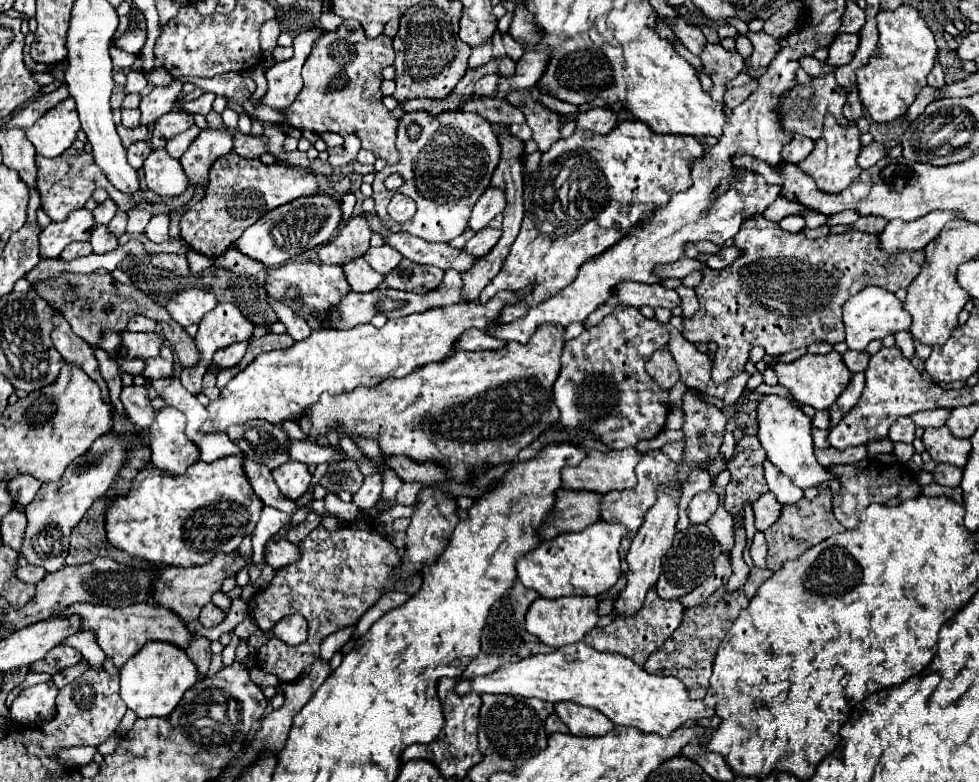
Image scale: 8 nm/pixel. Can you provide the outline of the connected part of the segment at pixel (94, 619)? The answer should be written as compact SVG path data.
M73 604L73 608L67 608L65 612L59 612L59 614L65 614L65 616L79 614L83 618L83 630L91 630L91 628L95 630L99 646L115 662L117 668L121 668L131 656L135 656L151 640L169 642L185 650L193 638L185 622L173 610L163 606L131 604L127 608L109 608L109 606L93 606L93 604Z

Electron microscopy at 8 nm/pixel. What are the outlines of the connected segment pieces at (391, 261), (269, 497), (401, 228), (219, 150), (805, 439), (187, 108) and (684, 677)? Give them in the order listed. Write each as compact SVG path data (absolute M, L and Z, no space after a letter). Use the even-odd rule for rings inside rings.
M383 244L379 248L369 248L369 252L365 252L363 258L383 276L391 274L399 266L399 262L403 260L403 256L397 250L389 248L387 244Z
M243 456L243 458L245 458L245 472L251 480L251 486L253 486L255 494L265 502L265 506L277 508L277 510L287 512L287 514L295 514L299 510L297 504L293 500L289 500L287 496L281 496L277 484L273 484L271 470L265 468L263 464L249 460L247 456Z
M407 112L399 120L397 128L397 150L401 154L399 164L385 166L381 172L375 174L373 182L373 200L375 210L393 228L393 232L409 232L411 236L419 236L427 242L451 242L467 228L469 212L475 200L487 190L489 180L499 164L499 140L491 130L487 120L481 120L477 114L469 112L455 112L455 114L441 114L429 120L427 112ZM411 122L421 124L421 136L417 140L409 140L407 126ZM391 174L399 174L403 178L403 186L397 190L387 190L383 180ZM395 192L401 192L415 200L417 212L411 220L399 224L393 222L387 214L387 204Z
M201 130L197 140L189 146L189 150L181 156L181 166L187 174L189 184L195 188L207 186L209 170L219 156L229 154L233 150L231 130Z
M765 394L757 404L757 438L767 452L767 458L791 478L791 482L799 488L817 486L819 482L827 482L833 474L823 468L813 454L813 438L811 438L811 418L801 412L793 398L781 398L777 394Z
M205 92L201 98L197 100L191 100L191 102L183 102L181 106L181 112L187 112L187 114L207 114L211 110L211 104L215 100L215 94L211 92Z
M743 588L727 592L717 604L711 606L697 606L689 608L683 612L681 626L663 642L661 648L657 648L649 660L645 662L645 670L649 674L663 674L663 676L677 676L689 690L689 696L693 700L701 700L709 688L709 678L711 678L711 666L713 658L717 654L719 642L725 638L729 632L731 624L737 620L739 612L749 606L749 600L743 592Z

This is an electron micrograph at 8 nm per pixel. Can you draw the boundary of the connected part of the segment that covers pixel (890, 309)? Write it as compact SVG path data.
M869 286L863 288L857 296L851 296L843 304L843 324L845 324L845 342L849 350L863 352L871 340L883 340L885 336L895 334L899 330L909 330L911 314L903 308L903 302L895 294L877 286Z

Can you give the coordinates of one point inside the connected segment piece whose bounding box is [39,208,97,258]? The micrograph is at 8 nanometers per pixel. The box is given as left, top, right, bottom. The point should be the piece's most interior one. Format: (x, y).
(77, 226)

